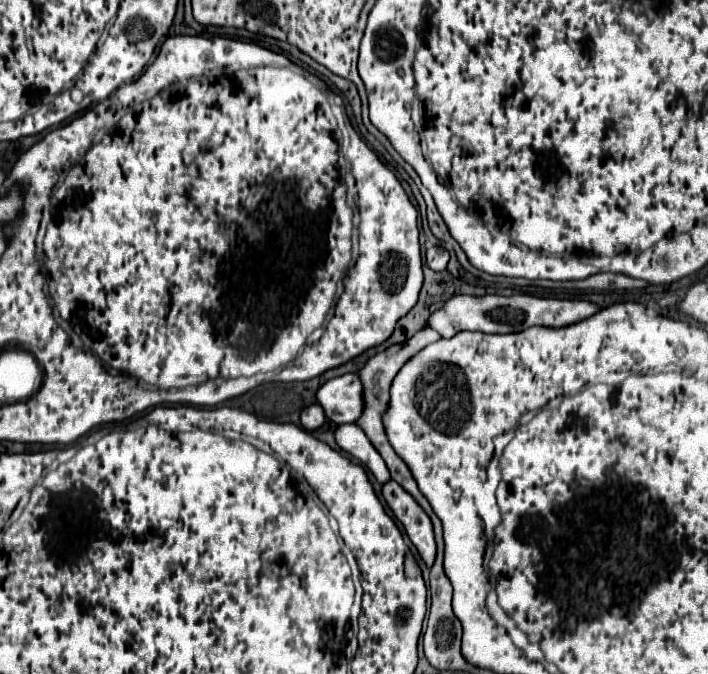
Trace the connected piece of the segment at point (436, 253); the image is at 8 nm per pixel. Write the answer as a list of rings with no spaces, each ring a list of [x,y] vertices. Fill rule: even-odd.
[[[431,247],[431,249],[427,249],[425,259],[433,271],[443,271],[449,263],[449,251],[443,247]]]

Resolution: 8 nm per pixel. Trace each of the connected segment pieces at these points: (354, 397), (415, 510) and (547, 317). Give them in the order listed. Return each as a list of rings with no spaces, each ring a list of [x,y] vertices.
[[[345,373],[329,379],[317,389],[317,403],[323,407],[325,417],[337,425],[355,423],[363,411],[361,381],[357,373]]]
[[[387,481],[383,485],[383,497],[393,511],[393,515],[405,527],[407,537],[417,547],[421,559],[431,567],[435,559],[435,539],[433,539],[433,525],[427,513],[415,503],[415,499],[395,481]]]
[[[453,295],[437,309],[429,319],[427,327],[439,331],[441,337],[451,337],[459,331],[483,331],[483,333],[517,333],[531,325],[563,327],[591,317],[599,307],[589,301],[569,301],[569,299],[541,299],[533,295]]]

